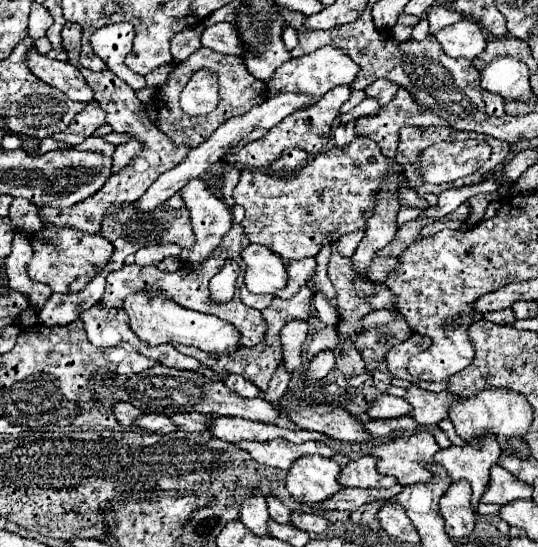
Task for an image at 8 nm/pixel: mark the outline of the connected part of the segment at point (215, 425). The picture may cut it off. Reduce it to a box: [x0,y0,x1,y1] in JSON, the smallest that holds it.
[206,418,324,444]

